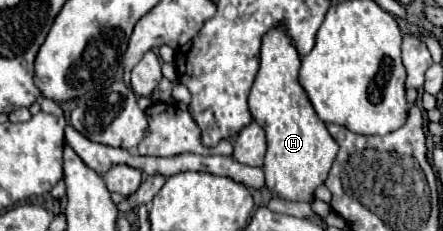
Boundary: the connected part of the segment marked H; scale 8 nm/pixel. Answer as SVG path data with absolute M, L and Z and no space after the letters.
M281 25L271 29L263 37L261 65L249 93L249 111L267 135L263 165L267 189L285 201L311 203L315 199L315 189L323 185L329 175L339 145L329 135L327 125L317 117L305 89L301 87L297 79L299 65L301 59L285 35L285 29Z

